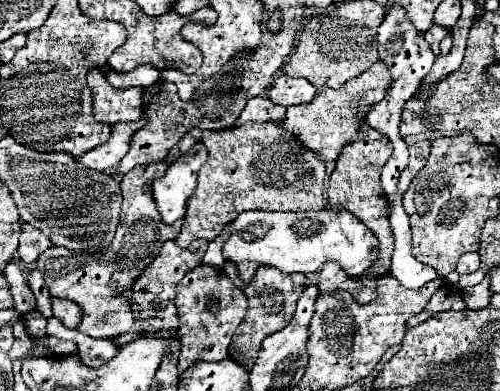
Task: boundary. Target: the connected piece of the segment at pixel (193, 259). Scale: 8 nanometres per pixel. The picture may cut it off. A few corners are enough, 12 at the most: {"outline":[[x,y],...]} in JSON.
{"outline":[[205,239],[165,241],[133,285],[135,321],[161,317],[177,335],[175,285],[201,265]]}

